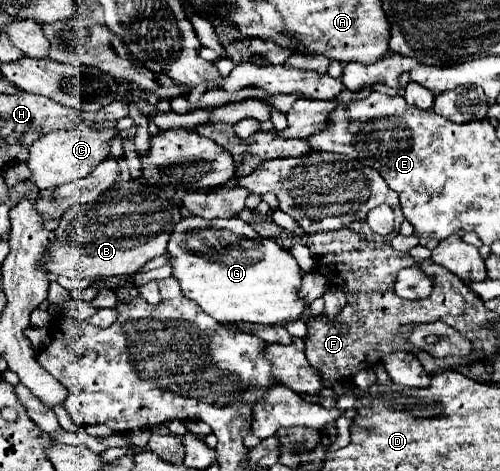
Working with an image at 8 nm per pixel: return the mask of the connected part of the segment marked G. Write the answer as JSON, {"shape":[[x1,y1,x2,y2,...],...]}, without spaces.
{"shape":[[182,218,168,240,166,256,172,266,172,276,178,280,182,294,194,300,208,316,212,316,218,322,286,324,304,318,302,312,306,308,306,302,298,298,302,270,296,258,290,252,282,250,274,240,262,238,256,242,256,232,238,218]]}

